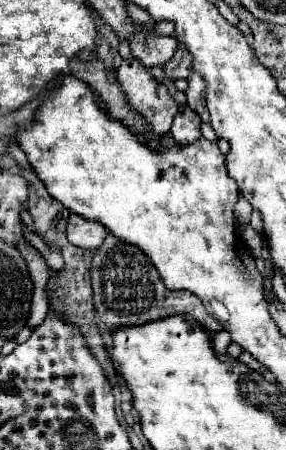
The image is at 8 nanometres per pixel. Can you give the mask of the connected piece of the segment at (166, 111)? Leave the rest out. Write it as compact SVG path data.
M136 58L122 60L116 74L120 78L124 94L128 96L128 102L148 120L152 132L158 136L168 134L178 112L178 104L170 96L168 88L156 82L150 70Z

